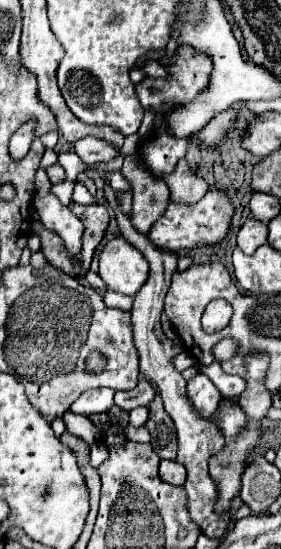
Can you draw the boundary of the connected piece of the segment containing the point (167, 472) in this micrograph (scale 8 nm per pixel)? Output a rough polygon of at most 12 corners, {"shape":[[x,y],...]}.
{"shape":[[161,461],[159,475],[165,483],[183,485],[185,467]]}

